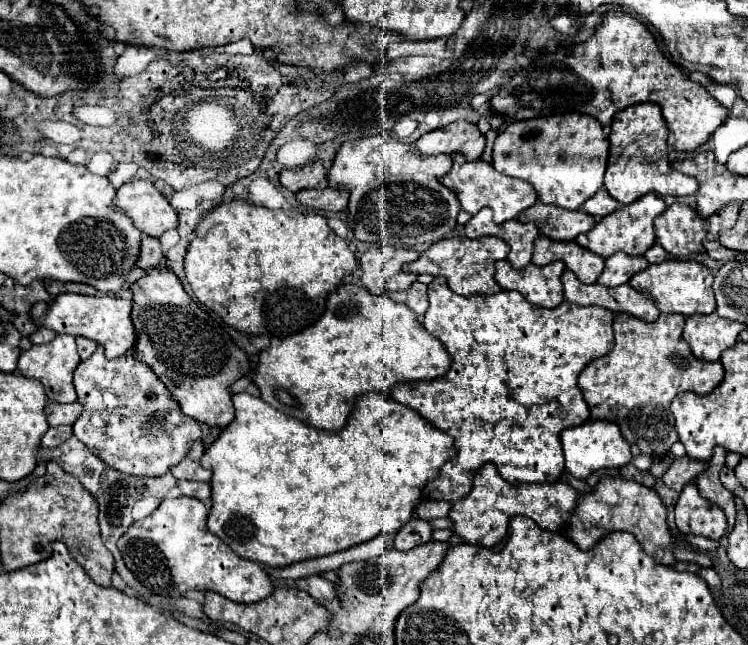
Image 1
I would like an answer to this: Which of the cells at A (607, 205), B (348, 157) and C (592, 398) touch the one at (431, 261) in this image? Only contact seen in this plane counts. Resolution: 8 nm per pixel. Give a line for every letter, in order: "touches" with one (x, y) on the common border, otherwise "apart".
A: apart
B: touches (442, 238)
C: apart

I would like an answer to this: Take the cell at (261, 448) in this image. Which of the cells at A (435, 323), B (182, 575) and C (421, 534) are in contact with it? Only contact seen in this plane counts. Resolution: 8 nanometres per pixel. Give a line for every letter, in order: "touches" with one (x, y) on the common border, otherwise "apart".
A: touches (433, 426)
B: touches (229, 546)
C: touches (403, 525)

